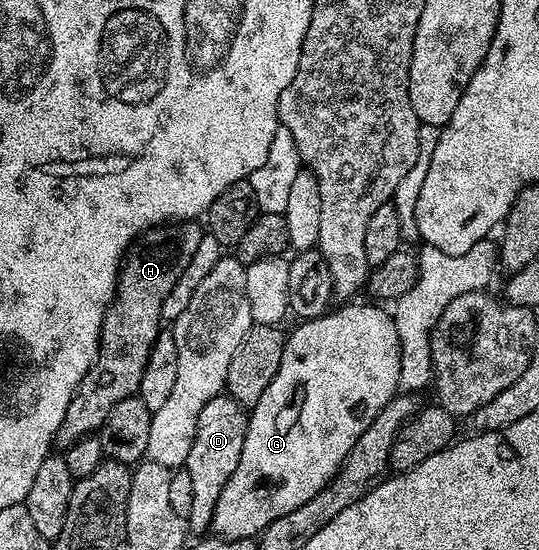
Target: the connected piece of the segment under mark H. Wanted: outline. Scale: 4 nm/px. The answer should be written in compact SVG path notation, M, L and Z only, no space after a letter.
M197 221L162 223L160 227L144 231L129 246L121 260L121 272L117 274L117 293L105 310L97 356L83 381L79 381L71 405L67 405L67 413L63 413L63 425L57 430L58 448L70 447L83 436L100 432L107 413L111 413L119 401L140 392L147 357L163 330L163 301L167 293L175 289L183 269L191 265L191 257L195 257L195 248L203 234L199 224Z

